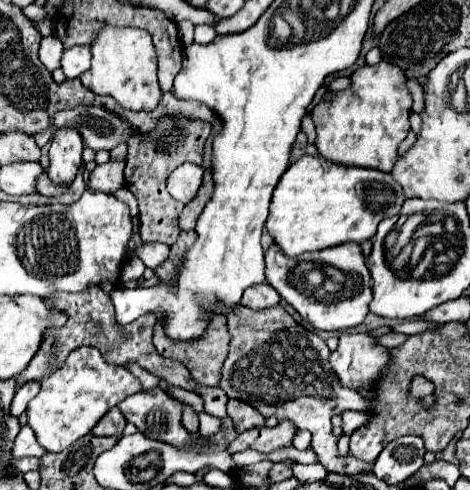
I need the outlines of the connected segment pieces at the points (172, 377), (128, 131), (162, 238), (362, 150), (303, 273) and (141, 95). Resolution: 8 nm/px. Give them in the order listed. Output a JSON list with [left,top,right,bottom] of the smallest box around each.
[[15,285,227,417],[51,107,139,151],[125,115,211,245],[311,61,411,173],[265,243,371,331],[79,25,161,111]]

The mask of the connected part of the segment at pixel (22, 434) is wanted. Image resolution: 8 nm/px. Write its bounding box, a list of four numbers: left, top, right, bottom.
[13,425,45,459]

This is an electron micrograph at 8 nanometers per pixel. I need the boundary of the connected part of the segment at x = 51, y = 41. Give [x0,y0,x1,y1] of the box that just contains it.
[39,35,63,71]

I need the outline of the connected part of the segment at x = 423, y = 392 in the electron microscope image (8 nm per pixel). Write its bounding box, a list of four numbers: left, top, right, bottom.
[411,377,433,397]

